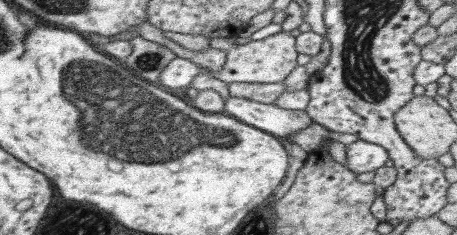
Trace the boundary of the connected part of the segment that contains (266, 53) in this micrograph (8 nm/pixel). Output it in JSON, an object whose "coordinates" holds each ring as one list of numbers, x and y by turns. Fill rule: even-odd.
{"coordinates":[[278,32,264,39,252,40,249,43,232,49,227,54,226,63,220,72,212,75,226,83,230,82,254,82,274,83,283,82,286,77,297,67,298,50,295,46,295,38,290,32]]}

